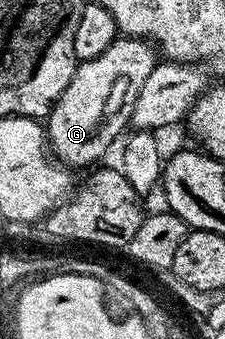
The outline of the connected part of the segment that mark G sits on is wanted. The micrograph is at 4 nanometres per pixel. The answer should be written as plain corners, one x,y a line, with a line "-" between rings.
126,35
116,36
115,42
105,47
97,59
79,61
73,79
69,79
69,87
61,91
57,103
45,118
50,152
67,167
99,163
94,161
101,160
107,148
119,136
124,136
123,128
131,125
133,103
137,103
137,95
141,95
141,87
156,64
156,50
148,42

